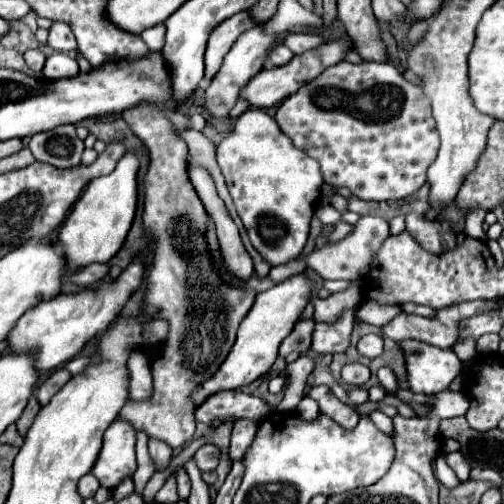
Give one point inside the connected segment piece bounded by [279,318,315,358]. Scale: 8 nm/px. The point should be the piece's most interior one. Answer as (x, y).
(299, 340)

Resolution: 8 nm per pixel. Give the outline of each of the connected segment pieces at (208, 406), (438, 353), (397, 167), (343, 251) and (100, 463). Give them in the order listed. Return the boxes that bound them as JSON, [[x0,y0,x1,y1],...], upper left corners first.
[[195,390,271,426],[399,340,461,394],[275,62,439,200],[305,216,389,280],[91,420,137,490]]

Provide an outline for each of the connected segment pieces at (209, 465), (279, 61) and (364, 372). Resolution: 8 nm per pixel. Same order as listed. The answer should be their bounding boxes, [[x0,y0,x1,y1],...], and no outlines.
[[193,444,221,472],[269,44,293,66],[341,363,370,378]]

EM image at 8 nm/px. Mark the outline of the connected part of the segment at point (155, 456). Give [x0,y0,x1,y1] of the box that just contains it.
[149,438,173,472]

